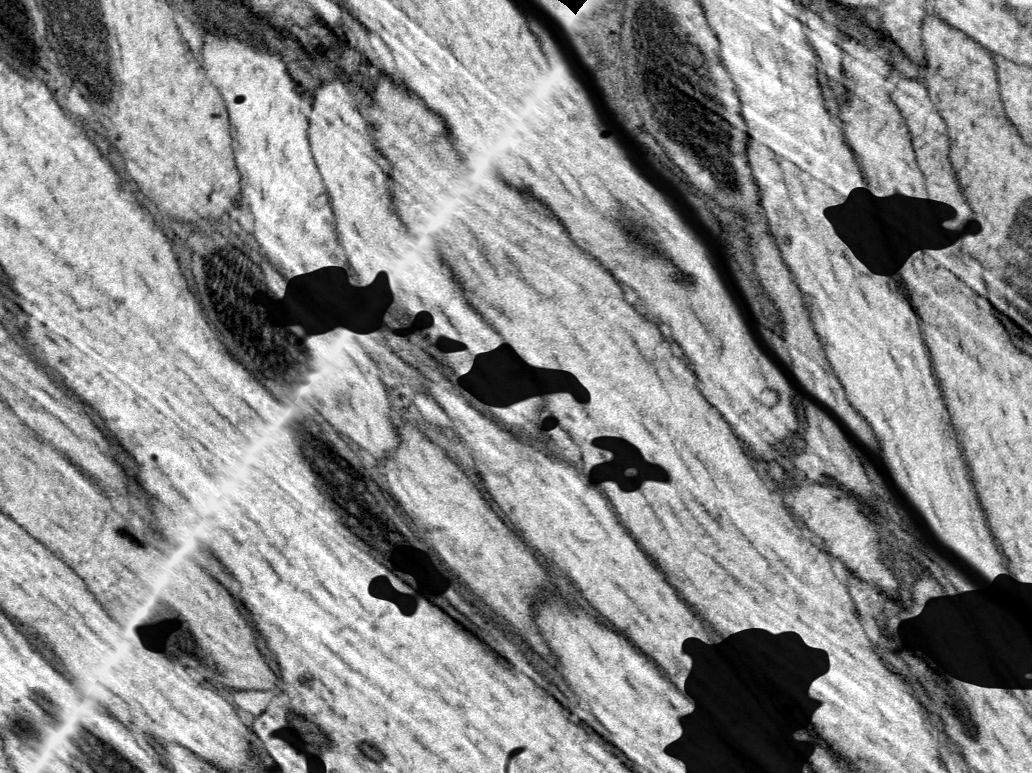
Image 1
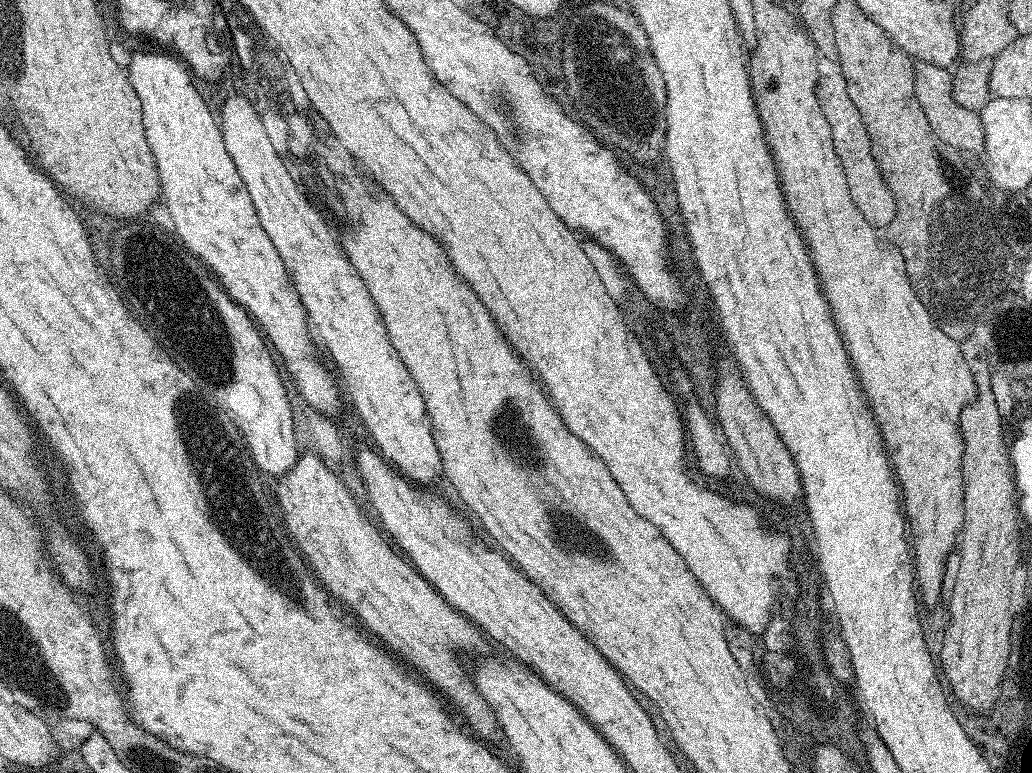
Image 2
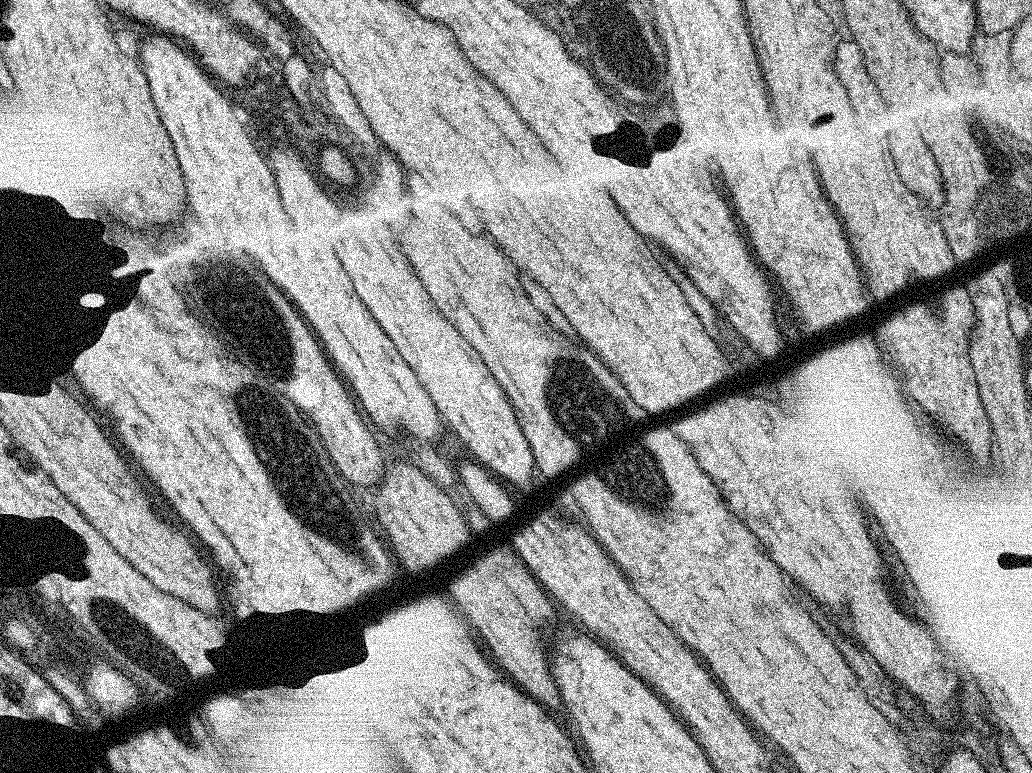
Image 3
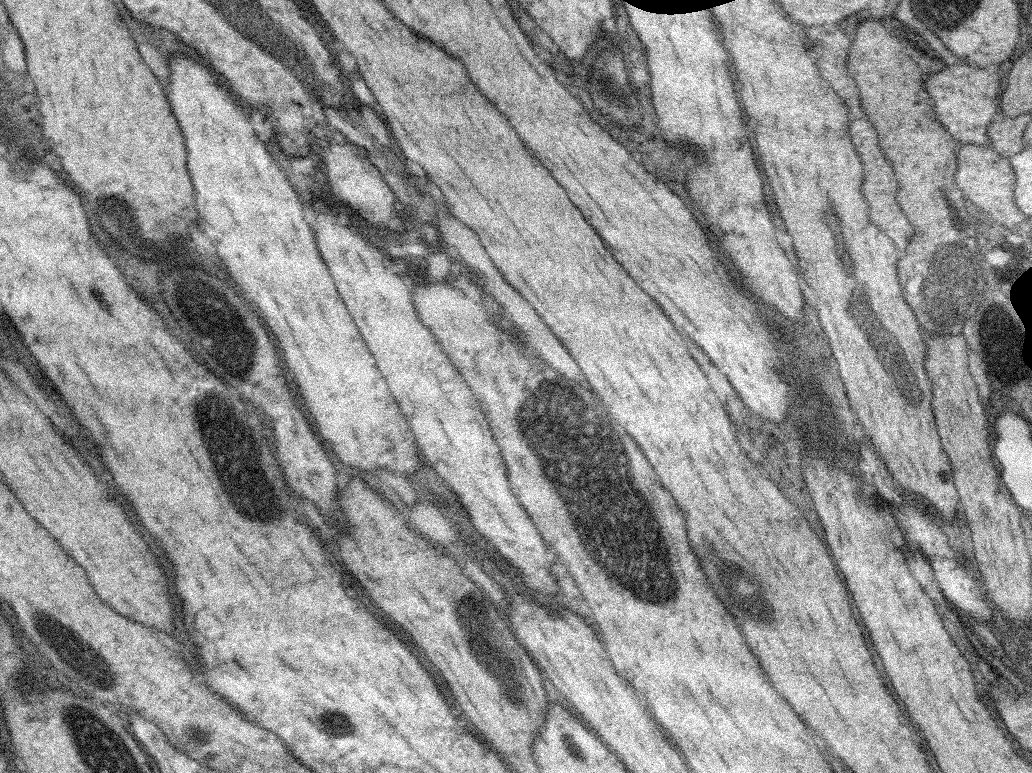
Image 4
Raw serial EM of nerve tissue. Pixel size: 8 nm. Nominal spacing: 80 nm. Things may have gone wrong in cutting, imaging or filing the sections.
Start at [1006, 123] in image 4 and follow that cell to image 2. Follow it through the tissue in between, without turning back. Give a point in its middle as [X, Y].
[971, 80]

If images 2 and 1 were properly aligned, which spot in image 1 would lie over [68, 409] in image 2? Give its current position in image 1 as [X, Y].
[175, 443]

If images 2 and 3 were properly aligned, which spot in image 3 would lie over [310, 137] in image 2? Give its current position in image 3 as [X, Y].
[342, 125]

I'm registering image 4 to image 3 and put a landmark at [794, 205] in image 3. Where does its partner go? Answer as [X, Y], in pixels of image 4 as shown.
[762, 249]

